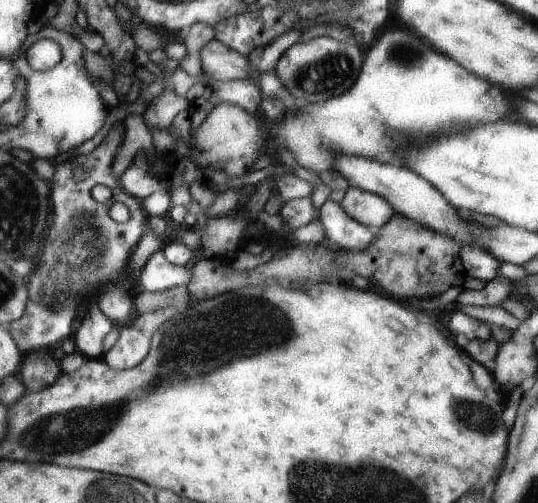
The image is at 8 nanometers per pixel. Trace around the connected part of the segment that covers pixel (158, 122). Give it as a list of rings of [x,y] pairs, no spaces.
[[[163,89],[163,93],[157,98],[152,99],[146,110],[143,111],[146,121],[160,128],[162,131],[167,131],[167,128],[172,125],[174,117],[180,111],[190,110],[191,102],[186,98],[176,95],[174,90]]]

